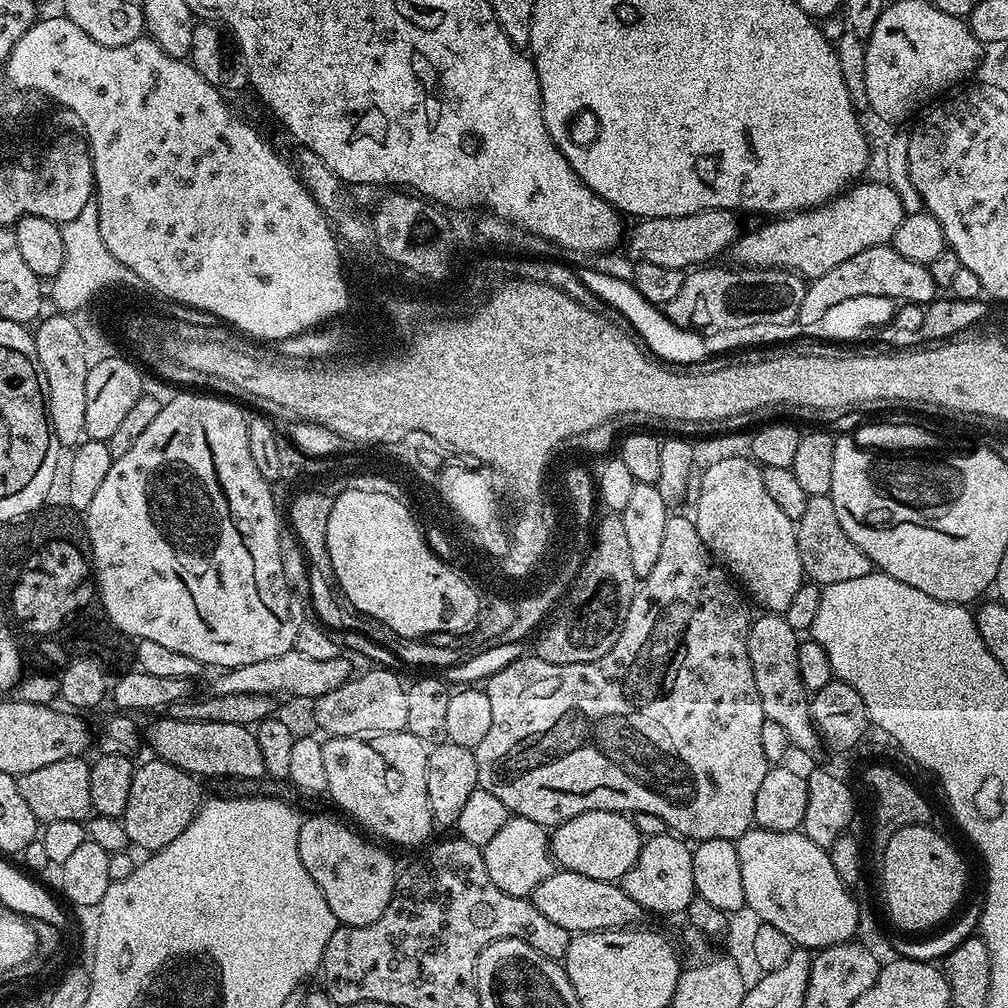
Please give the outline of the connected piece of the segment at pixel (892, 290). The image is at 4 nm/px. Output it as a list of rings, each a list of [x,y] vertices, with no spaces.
[[[891,246],[867,248],[862,250],[862,254],[854,254],[854,258],[846,258],[846,262],[838,262],[834,270],[826,270],[822,278],[811,281],[805,287],[796,324],[803,329],[810,322],[822,318],[822,314],[825,314],[830,306],[835,306],[846,298],[857,298],[859,295],[882,295],[883,298],[895,302],[909,300],[912,304],[925,306],[937,299],[938,289],[925,265],[910,262],[910,258],[902,258],[902,254],[895,252]]]

